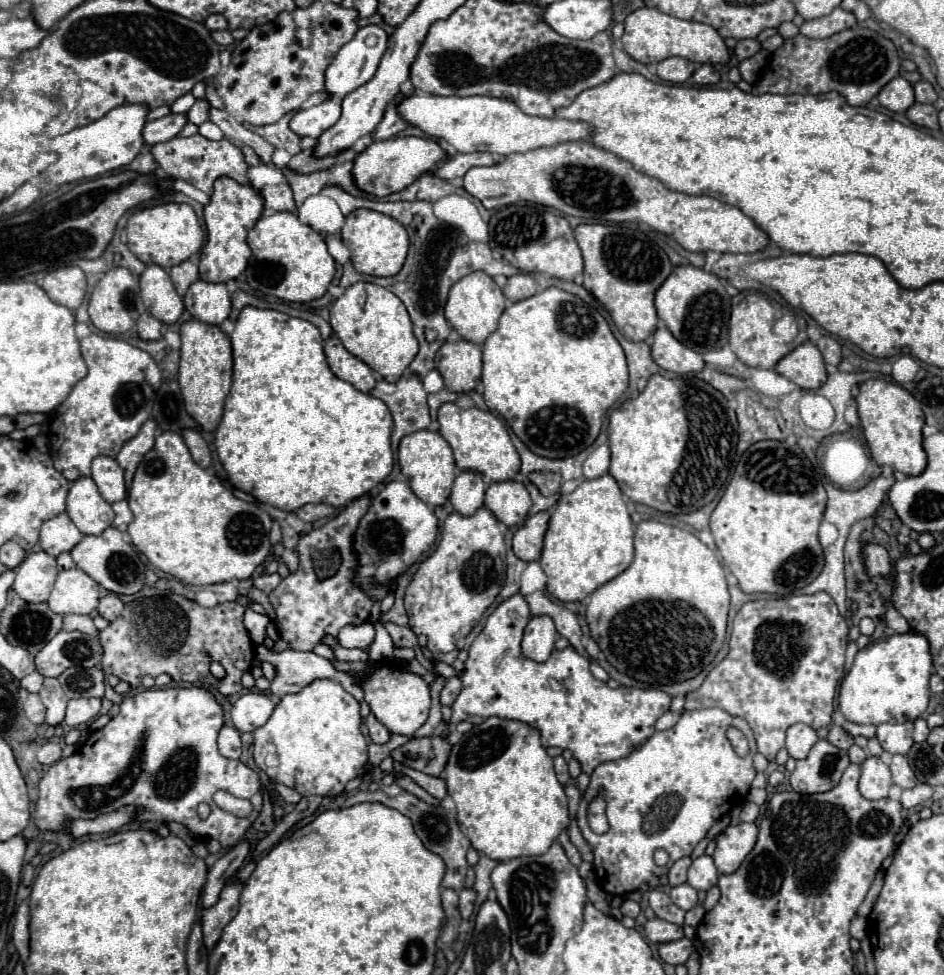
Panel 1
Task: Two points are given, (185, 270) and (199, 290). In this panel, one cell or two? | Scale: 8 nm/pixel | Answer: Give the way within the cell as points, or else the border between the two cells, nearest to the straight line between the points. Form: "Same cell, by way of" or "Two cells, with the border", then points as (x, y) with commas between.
Two cells, with the border (183, 298), (184, 295), (188, 292), (190, 285), (192, 285), (192, 283), (194, 283), (194, 281), (197, 281), (199, 278)

